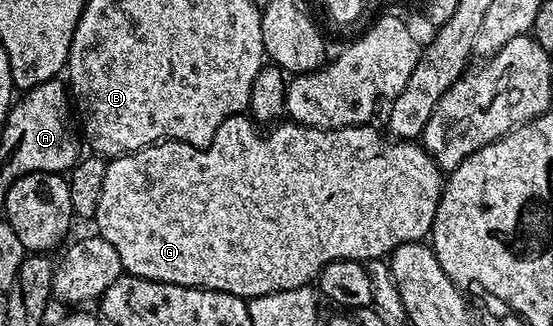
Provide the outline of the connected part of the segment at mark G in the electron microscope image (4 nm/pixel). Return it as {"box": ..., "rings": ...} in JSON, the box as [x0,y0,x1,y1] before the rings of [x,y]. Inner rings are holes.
{"box":[94,114,445,298],"rings":[[[241,114],[226,118],[226,122],[222,122],[222,126],[218,126],[218,130],[214,134],[214,138],[210,142],[210,146],[205,148],[195,148],[189,144],[184,144],[181,140],[165,140],[158,144],[150,144],[147,148],[139,148],[137,152],[127,152],[124,156],[118,156],[108,160],[108,169],[106,170],[106,179],[102,182],[102,198],[98,198],[98,210],[94,217],[95,231],[102,238],[106,238],[106,242],[110,242],[110,246],[114,246],[114,250],[118,250],[118,258],[122,258],[122,266],[125,273],[138,278],[146,278],[147,280],[157,280],[158,282],[166,282],[167,284],[177,284],[178,286],[186,286],[187,288],[205,288],[206,290],[218,290],[219,292],[229,292],[235,296],[251,298],[260,295],[274,294],[275,291],[294,290],[298,287],[309,286],[319,277],[320,272],[330,262],[335,260],[359,260],[367,262],[369,260],[385,259],[395,248],[403,244],[411,244],[420,242],[431,233],[432,223],[434,222],[434,214],[440,205],[440,196],[444,192],[445,173],[436,165],[434,158],[419,143],[410,140],[397,140],[389,138],[383,131],[380,132],[376,128],[372,128],[371,123],[357,124],[354,128],[311,128],[305,124],[295,122],[287,122],[288,124],[277,123],[273,132],[268,132],[263,136],[259,132],[257,125],[254,123],[252,116]]]}

